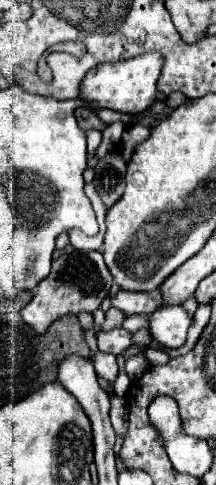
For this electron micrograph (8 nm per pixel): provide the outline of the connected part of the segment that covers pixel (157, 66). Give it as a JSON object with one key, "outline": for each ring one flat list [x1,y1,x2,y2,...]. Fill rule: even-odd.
{"outline":[[146,52,142,56,134,56,130,60,118,60,118,62,106,62,94,66,84,82,82,82,82,96,88,102,94,102,92,108,112,108,124,114,142,114,146,112,158,94,158,78,162,72,164,56,160,52]]}

